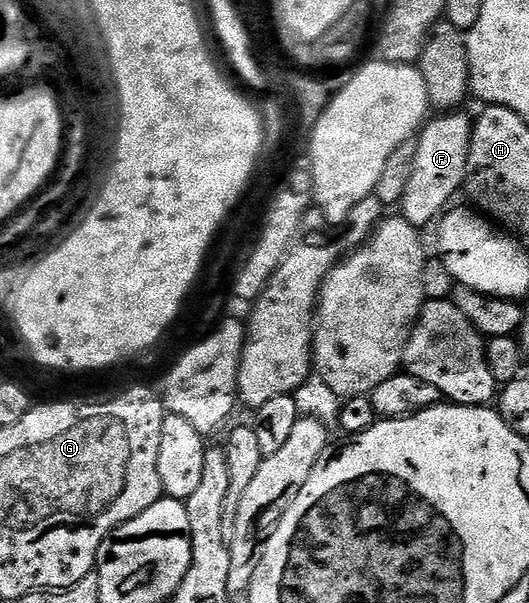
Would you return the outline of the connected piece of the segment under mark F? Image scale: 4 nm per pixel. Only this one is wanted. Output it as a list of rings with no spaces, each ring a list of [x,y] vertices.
[[[452,110],[447,114],[433,115],[418,133],[410,182],[398,205],[399,215],[418,229],[427,229],[427,224],[432,219],[433,223],[453,203],[451,200],[455,198],[456,191],[459,193],[463,189],[473,121],[467,120],[462,113]]]

